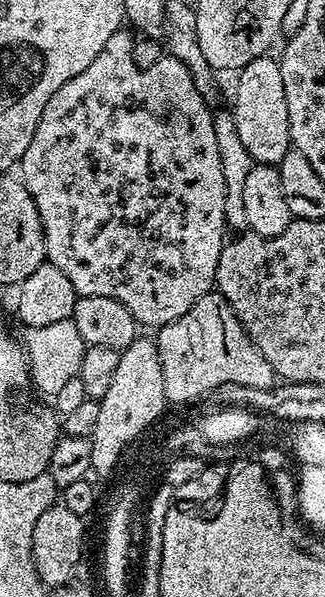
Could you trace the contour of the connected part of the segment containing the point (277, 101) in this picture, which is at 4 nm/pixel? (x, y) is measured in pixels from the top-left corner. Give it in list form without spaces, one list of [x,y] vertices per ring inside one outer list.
[[[265,55],[247,62],[247,66],[236,73],[237,93],[233,96],[232,127],[236,128],[247,154],[259,164],[281,163],[283,154],[291,150],[289,123],[287,122],[287,98],[283,94],[283,74],[280,63]]]

